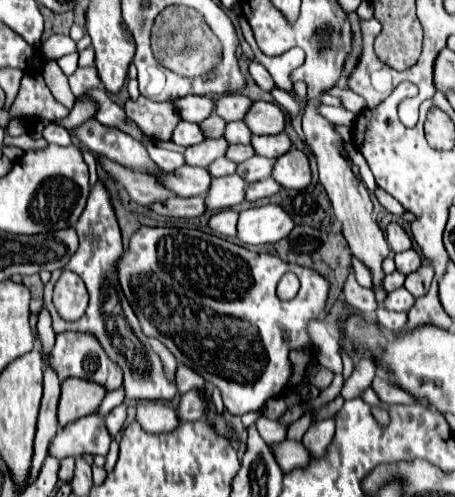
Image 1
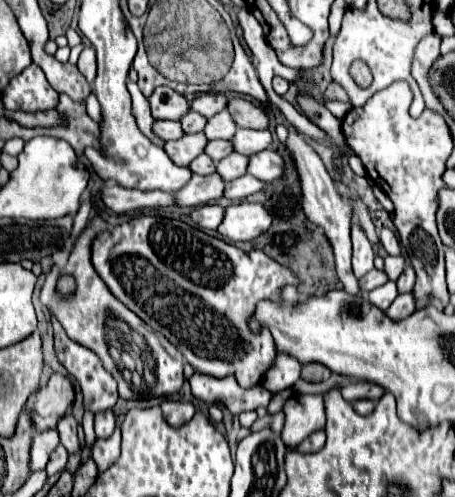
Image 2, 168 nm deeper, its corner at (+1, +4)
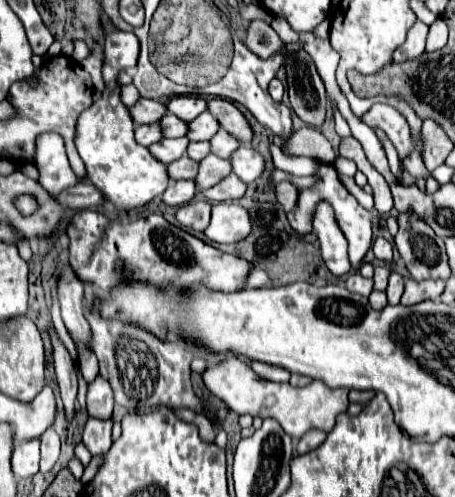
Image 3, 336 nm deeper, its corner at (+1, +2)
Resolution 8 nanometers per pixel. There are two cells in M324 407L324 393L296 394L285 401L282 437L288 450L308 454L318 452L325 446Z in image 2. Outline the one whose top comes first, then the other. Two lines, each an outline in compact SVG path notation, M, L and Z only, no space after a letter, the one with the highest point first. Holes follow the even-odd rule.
M324 393L296 394L285 401L282 437L288 450L298 447L310 434L324 429L324 407Z
M322 429L310 434L295 450L302 454L318 452L318 450L325 446L327 437L324 431L325 430Z

